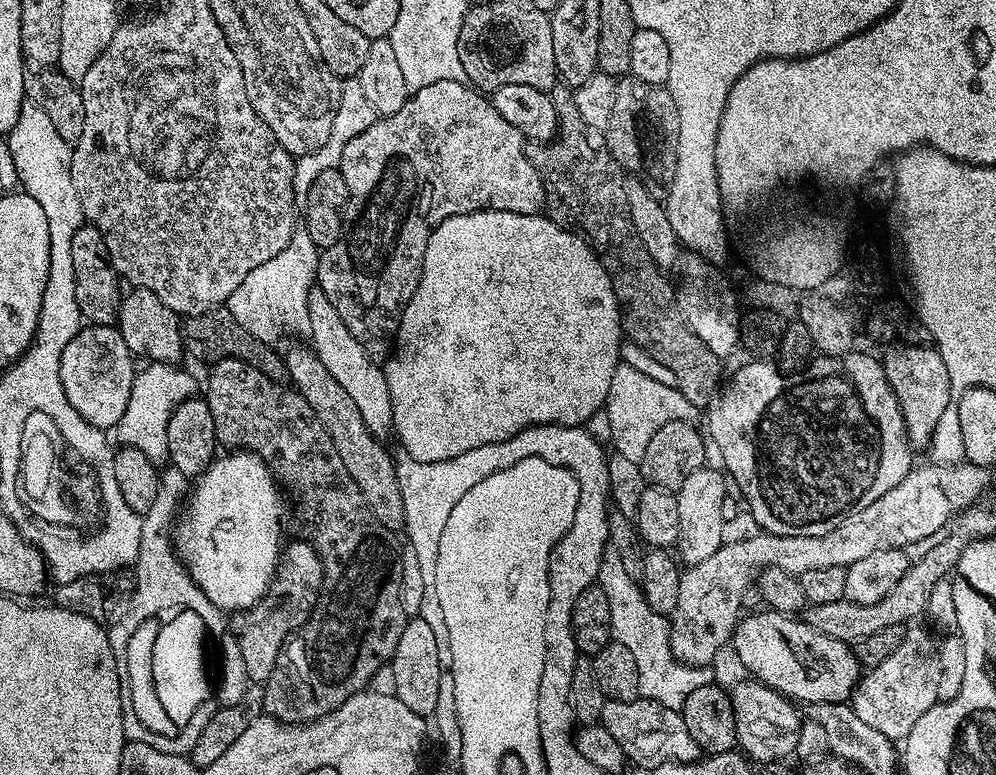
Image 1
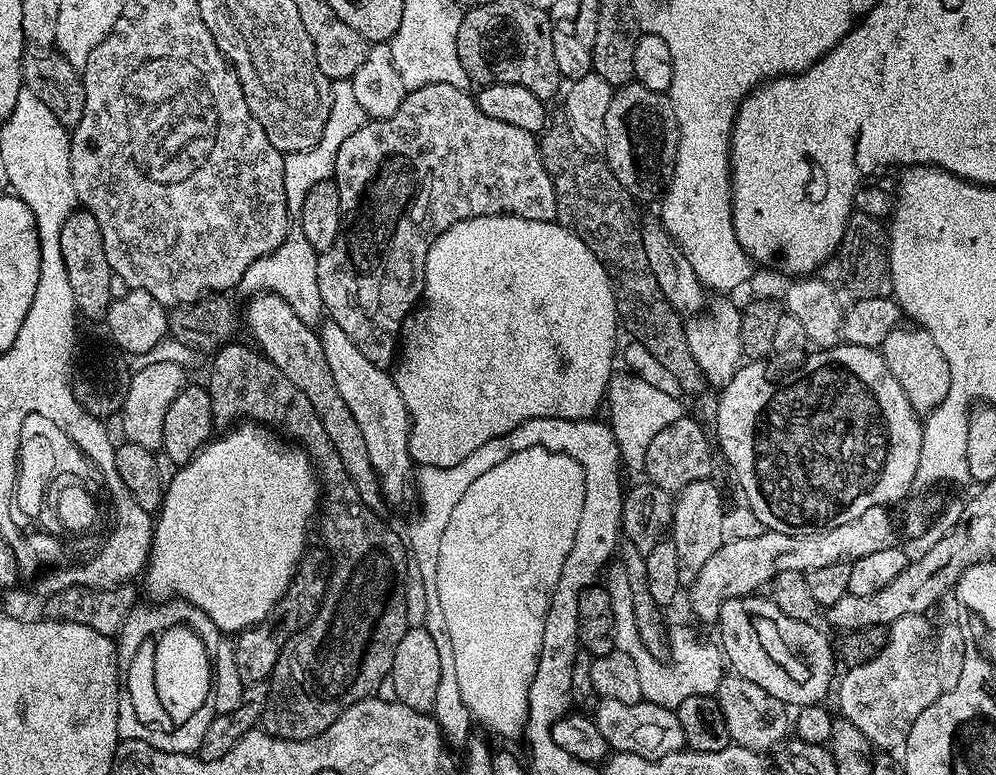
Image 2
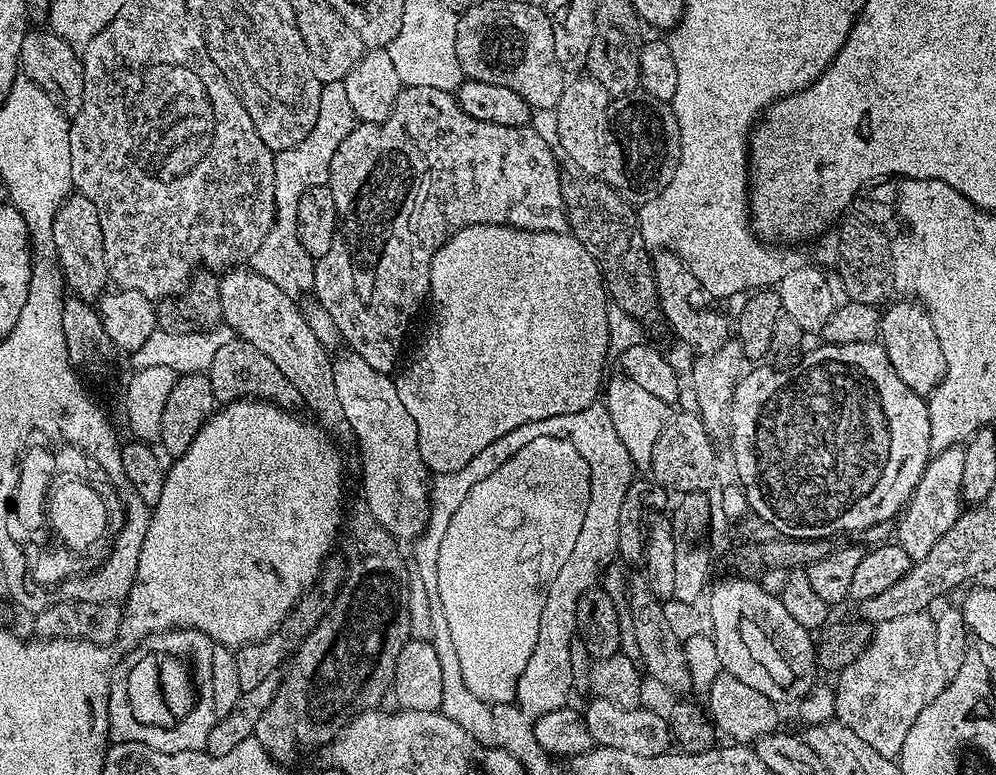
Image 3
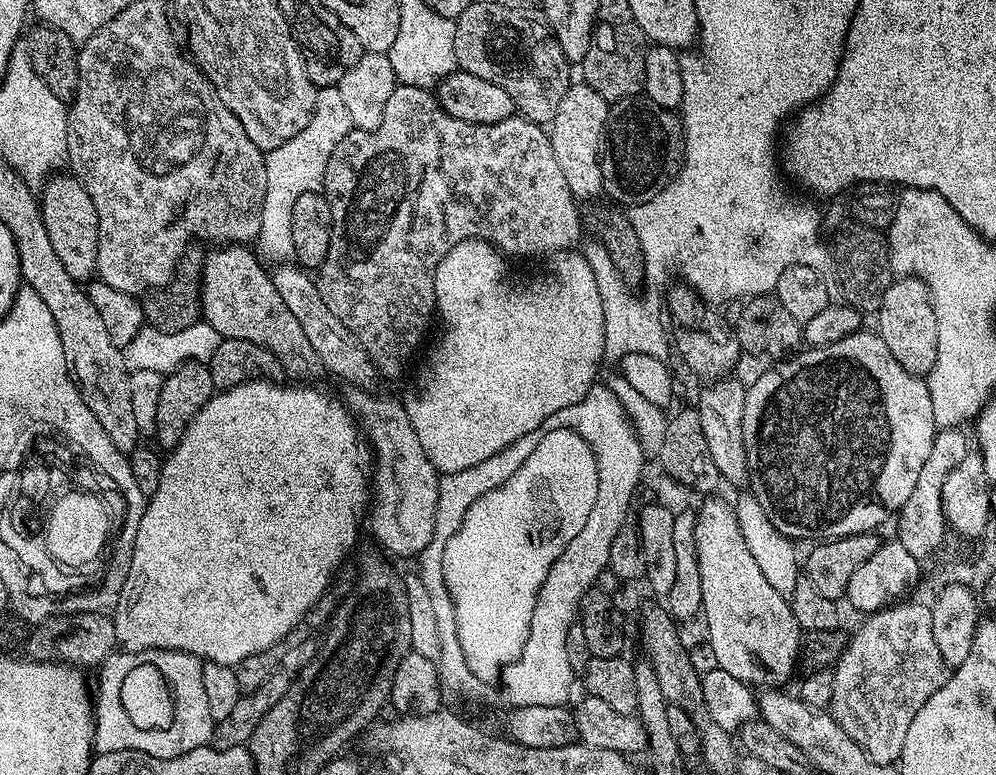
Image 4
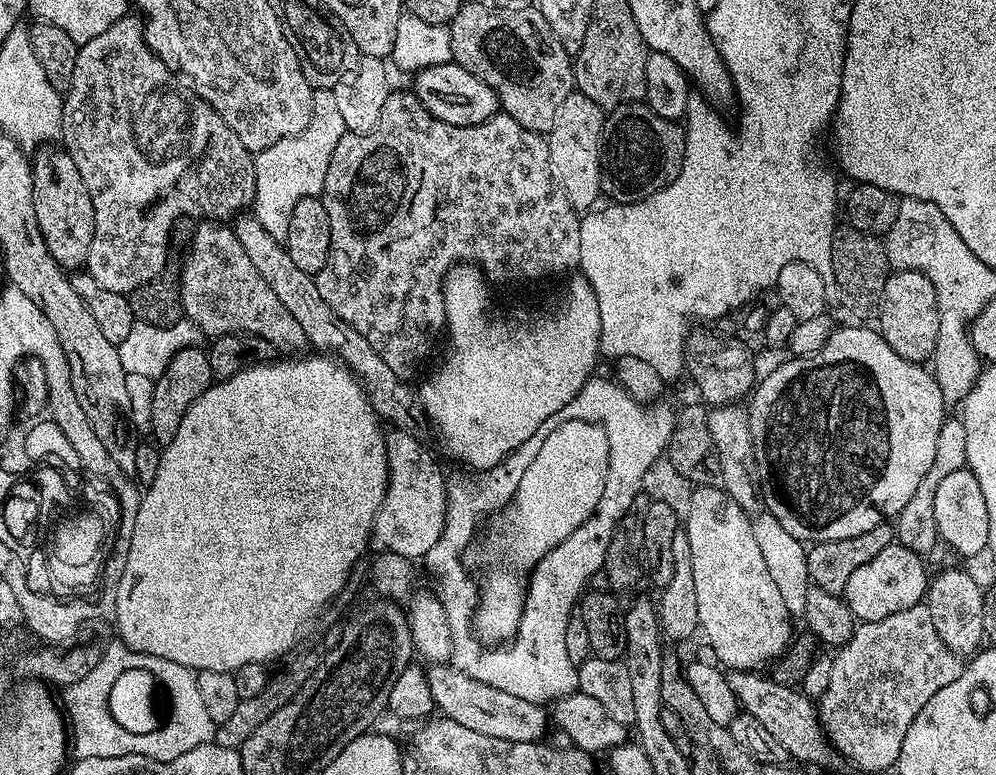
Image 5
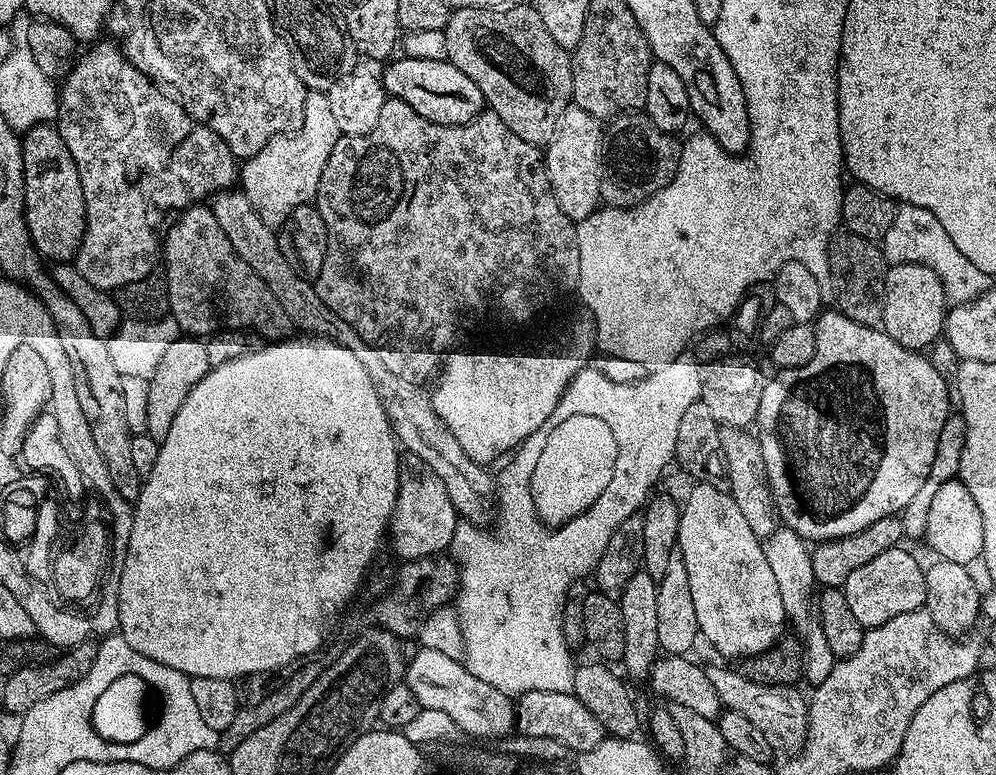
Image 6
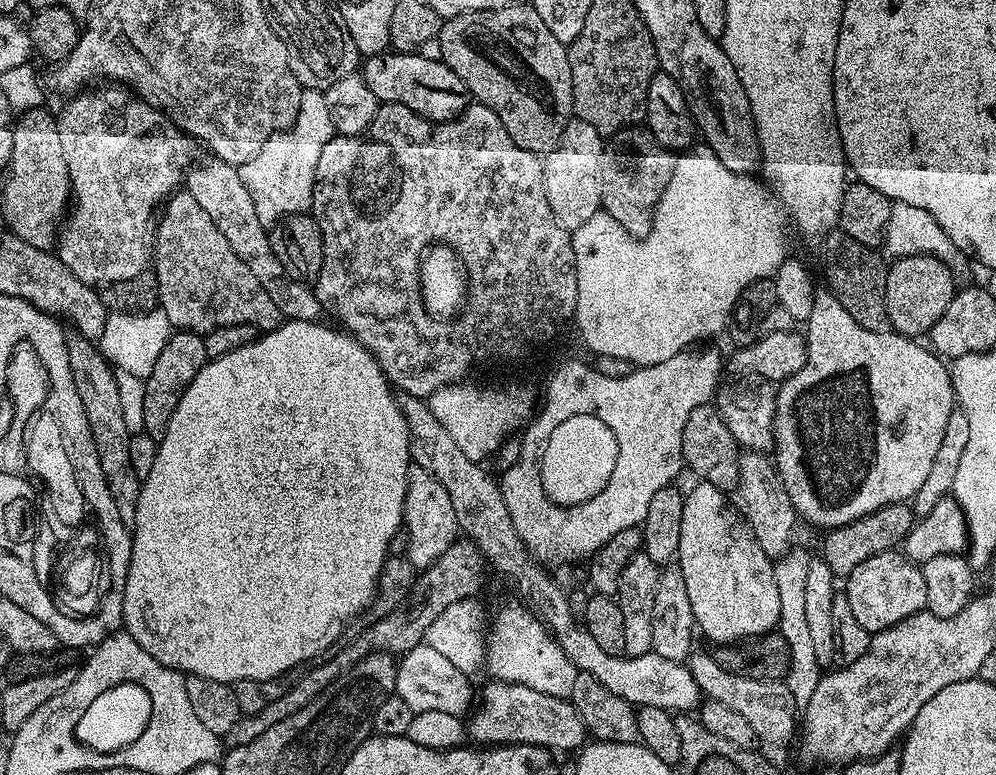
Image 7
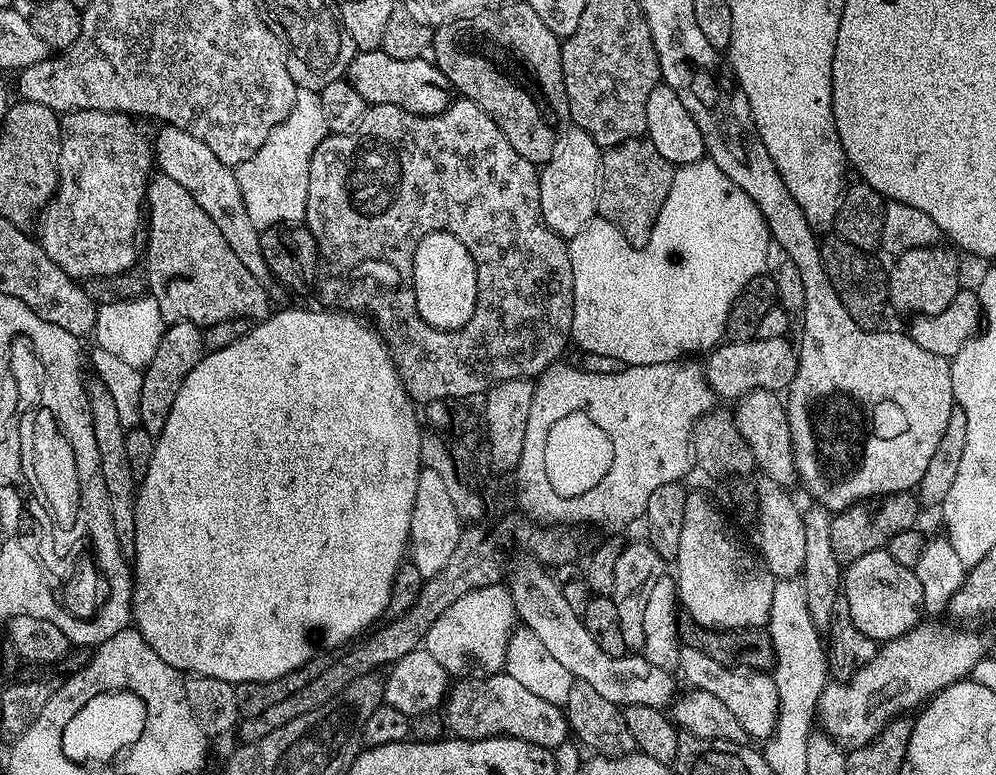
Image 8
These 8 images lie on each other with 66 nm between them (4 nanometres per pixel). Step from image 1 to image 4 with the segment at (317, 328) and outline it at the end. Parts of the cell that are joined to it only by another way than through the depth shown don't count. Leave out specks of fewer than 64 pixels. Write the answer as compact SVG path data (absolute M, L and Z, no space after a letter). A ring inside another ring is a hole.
M364 386L348 389L348 410L362 429L371 459L372 456L376 459L376 465L370 468L372 532L386 551L396 556L419 557L434 534L441 473L426 458L426 450L422 450L422 442L414 434L408 412L397 397L395 400L392 396L375 396Z

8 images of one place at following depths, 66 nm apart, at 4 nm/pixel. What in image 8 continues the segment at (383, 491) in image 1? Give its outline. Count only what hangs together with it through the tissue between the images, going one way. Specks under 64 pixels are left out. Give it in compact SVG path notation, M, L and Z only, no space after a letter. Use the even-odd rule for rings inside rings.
M156 174L149 179L146 197L146 232L147 228L148 268L146 267L146 275L148 277L148 292L158 302L158 310L162 310L162 318L168 324L177 324L183 320L201 326L207 326L214 322L226 322L227 320L259 322L267 318L273 311L274 304L270 299L269 289L260 284L258 278L254 278L254 274L250 274L250 270L246 270L246 266L242 266L238 254L234 254L234 250L230 250L230 242L226 242L226 238L222 238L222 230L218 230L218 226L214 226L214 218L210 218L210 214L206 214L206 210L202 210L202 206L198 206L198 202L194 202L194 194L190 194L190 190L186 190L186 186L178 186L178 182L174 182L174 178Z

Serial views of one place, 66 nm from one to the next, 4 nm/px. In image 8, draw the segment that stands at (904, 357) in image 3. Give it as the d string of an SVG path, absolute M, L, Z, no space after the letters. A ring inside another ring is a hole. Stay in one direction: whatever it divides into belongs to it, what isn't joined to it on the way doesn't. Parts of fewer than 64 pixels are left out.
M944 247L911 248L893 259L896 261L893 262L892 268L890 264L887 269L888 302L893 309L896 307L900 312L917 316L933 316L946 310L950 302L954 302L954 294L962 290L959 260L961 257L951 247Z

